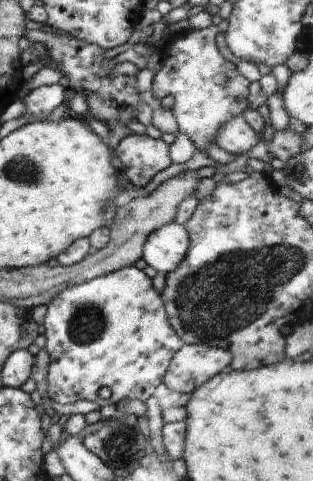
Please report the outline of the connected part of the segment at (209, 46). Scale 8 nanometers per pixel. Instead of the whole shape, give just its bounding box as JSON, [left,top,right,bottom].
[152,25,251,152]

